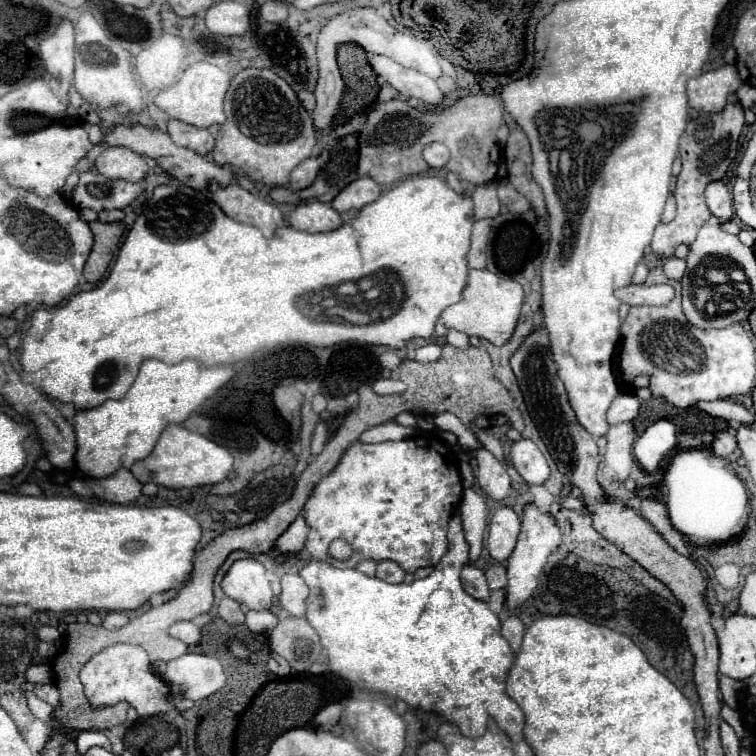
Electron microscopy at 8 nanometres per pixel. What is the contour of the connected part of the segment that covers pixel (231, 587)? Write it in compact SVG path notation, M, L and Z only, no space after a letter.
M256 559L236 561L222 579L222 589L230 599L246 605L248 609L260 611L272 607L274 593L266 579L264 565Z

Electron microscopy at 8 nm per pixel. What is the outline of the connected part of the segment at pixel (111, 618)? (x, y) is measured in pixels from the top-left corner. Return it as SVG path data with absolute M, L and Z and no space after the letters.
M108 613L102 625L104 625L106 629L120 629L120 627L124 627L126 623L128 623L128 617L126 617L124 613Z

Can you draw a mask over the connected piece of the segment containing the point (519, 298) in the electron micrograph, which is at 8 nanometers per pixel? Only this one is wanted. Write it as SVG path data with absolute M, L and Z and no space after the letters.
M472 269L468 287L464 289L464 299L444 309L442 321L448 329L456 329L460 333L486 339L492 345L500 347L512 339L514 329L518 325L522 303L524 303L524 289L520 283L510 279L500 279L488 269Z

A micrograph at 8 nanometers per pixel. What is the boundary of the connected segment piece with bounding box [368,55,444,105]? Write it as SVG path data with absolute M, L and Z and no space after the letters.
M368 55L368 61L372 69L404 97L416 97L428 105L442 105L442 91L432 77L416 69L406 69L384 55Z

